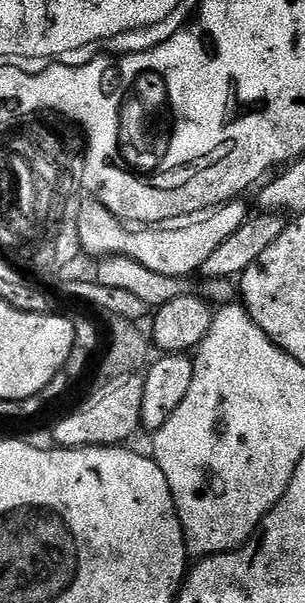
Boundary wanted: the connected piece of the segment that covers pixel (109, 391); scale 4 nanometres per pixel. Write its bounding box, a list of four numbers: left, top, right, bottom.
[54,375,144,449]

